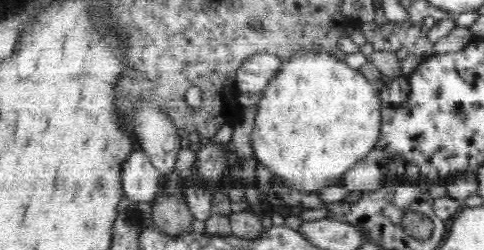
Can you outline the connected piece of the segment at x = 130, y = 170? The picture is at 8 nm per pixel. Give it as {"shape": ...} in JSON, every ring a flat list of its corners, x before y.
{"shape":[[133,151,123,161,122,187,124,197,134,202,151,202,158,194,162,173,143,151]]}

